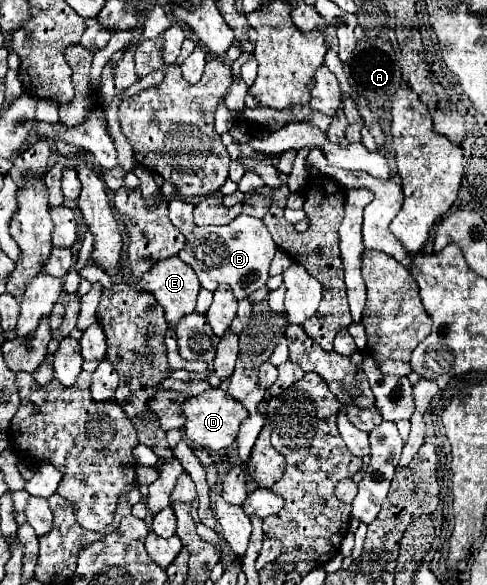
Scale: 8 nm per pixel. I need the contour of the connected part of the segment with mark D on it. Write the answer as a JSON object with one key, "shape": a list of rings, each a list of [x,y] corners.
{"shape":[[[213,388],[209,392],[205,392],[205,394],[191,396],[189,400],[183,402],[183,412],[187,416],[187,420],[185,420],[185,436],[193,444],[199,444],[201,448],[209,448],[209,450],[229,448],[237,438],[239,426],[243,424],[243,420],[247,420],[245,406],[241,402],[237,402],[235,398],[231,398],[221,388]]]}

